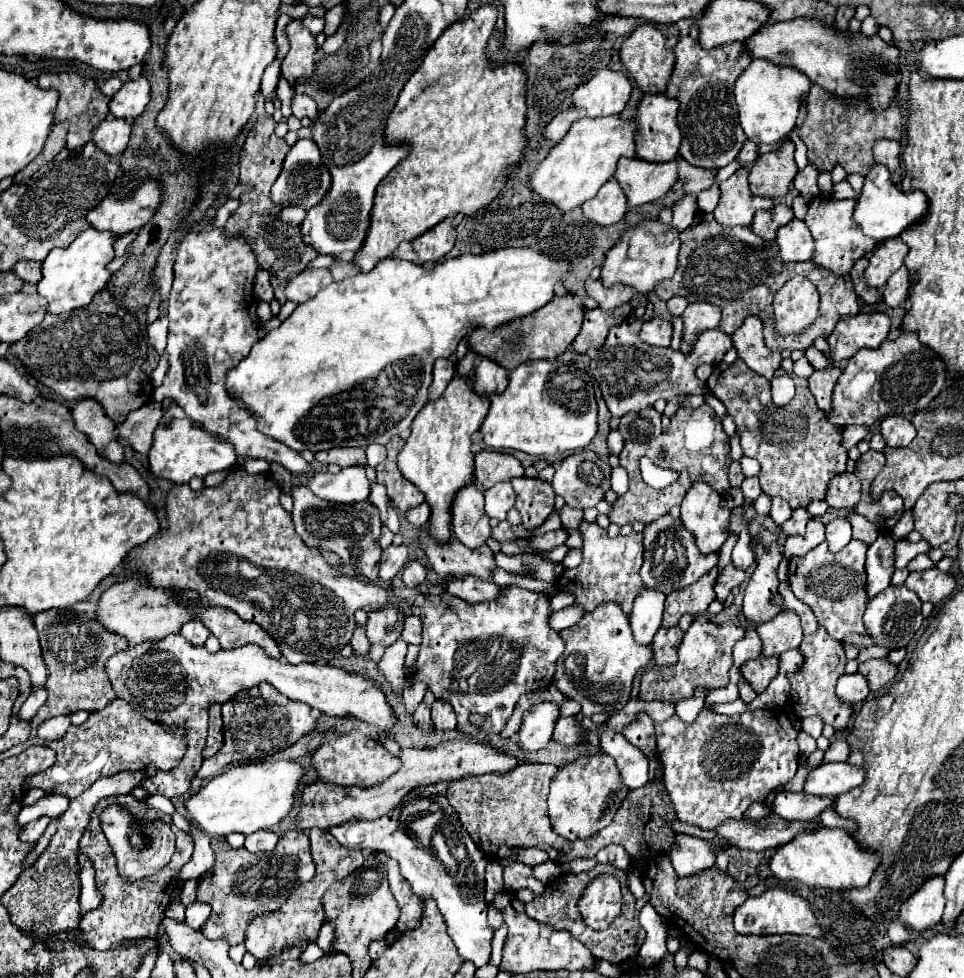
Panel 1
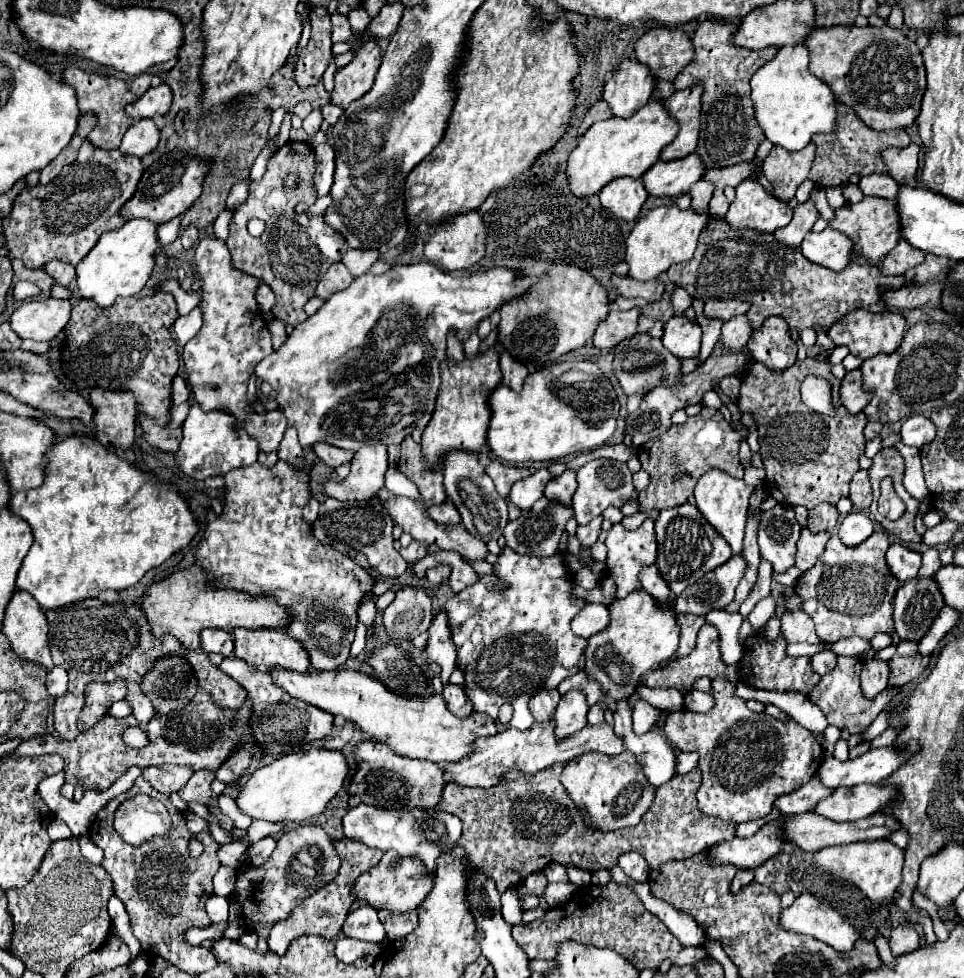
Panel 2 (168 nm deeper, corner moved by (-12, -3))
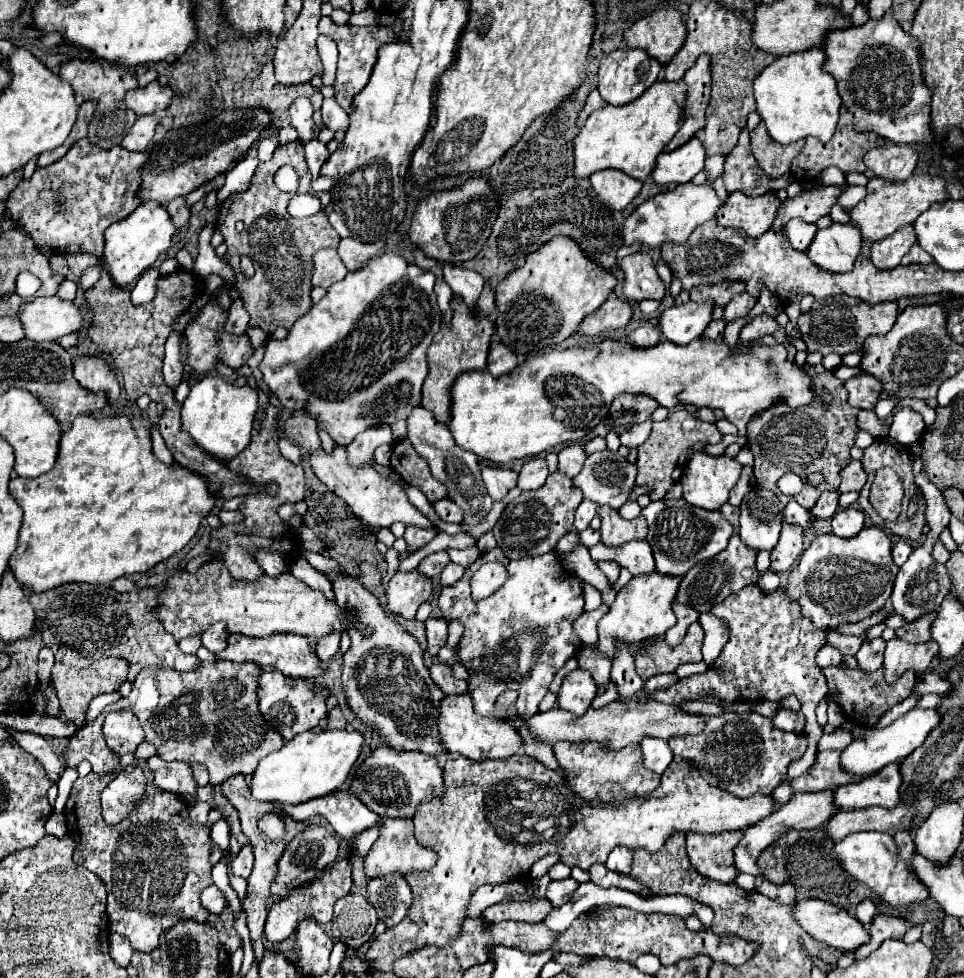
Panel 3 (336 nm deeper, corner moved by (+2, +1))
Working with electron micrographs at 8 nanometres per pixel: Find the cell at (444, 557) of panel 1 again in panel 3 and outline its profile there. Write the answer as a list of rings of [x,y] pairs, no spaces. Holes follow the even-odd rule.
[[[336,446],[334,454],[328,456],[324,450],[312,452],[312,470],[314,474],[328,486],[328,490],[332,490],[334,494],[338,494],[350,508],[352,512],[364,520],[366,524],[370,524],[372,528],[390,528],[394,522],[402,522],[404,526],[414,524],[418,528],[434,528],[438,530],[432,520],[428,520],[418,508],[414,508],[406,494],[402,492],[400,484],[396,484],[394,480],[388,480],[384,476],[380,476],[374,468],[364,466],[364,468],[352,468],[346,460],[346,452],[342,446]]]

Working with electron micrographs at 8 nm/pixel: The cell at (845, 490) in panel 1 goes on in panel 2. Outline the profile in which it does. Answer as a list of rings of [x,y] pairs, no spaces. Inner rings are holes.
[[[858,470],[850,482],[850,496],[854,502],[854,508],[868,508],[872,504],[872,488],[870,488],[870,480],[868,480],[868,472],[866,470]]]

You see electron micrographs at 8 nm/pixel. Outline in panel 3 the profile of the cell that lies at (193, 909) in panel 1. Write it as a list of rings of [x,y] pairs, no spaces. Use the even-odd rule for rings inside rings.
[[[214,884],[208,886],[206,890],[202,890],[200,902],[202,902],[202,906],[204,906],[210,914],[216,914],[216,916],[226,908],[226,900],[224,900],[222,892],[220,892]]]

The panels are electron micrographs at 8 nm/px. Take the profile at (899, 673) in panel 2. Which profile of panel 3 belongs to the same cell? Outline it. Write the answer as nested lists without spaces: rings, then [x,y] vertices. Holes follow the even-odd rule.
[[[890,640],[884,652],[884,678],[888,684],[896,682],[900,674],[913,669],[917,672],[928,668],[932,656],[938,652],[938,644],[928,640],[924,644],[910,644],[904,640]]]

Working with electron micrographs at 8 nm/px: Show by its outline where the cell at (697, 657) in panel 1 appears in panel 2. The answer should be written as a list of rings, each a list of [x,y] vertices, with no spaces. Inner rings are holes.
[[[704,624],[698,632],[698,646],[692,654],[688,654],[686,658],[678,658],[668,662],[664,668],[654,668],[648,678],[646,678],[646,686],[648,688],[678,688],[680,692],[690,692],[692,690],[692,682],[700,676],[708,676],[708,678],[716,678],[720,674],[728,676],[732,682],[738,682],[738,666],[728,668],[724,664],[720,664],[720,648],[718,648],[720,640],[716,636],[716,628],[712,628],[710,624]]]

